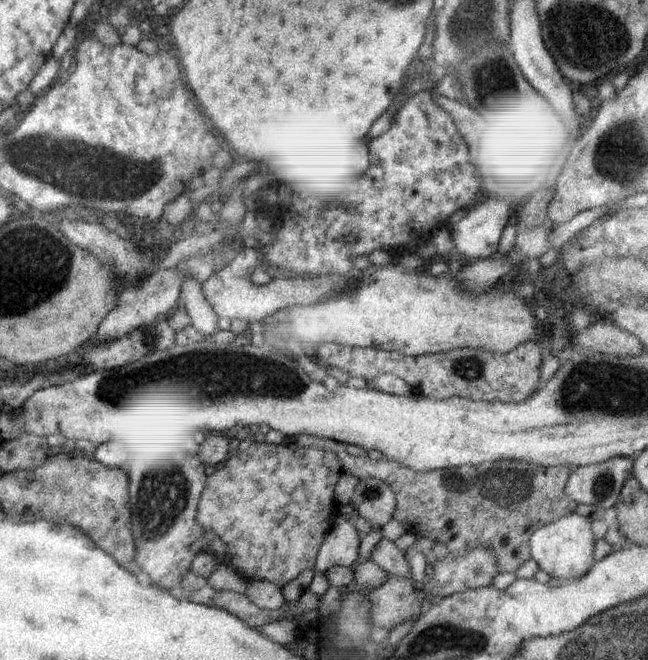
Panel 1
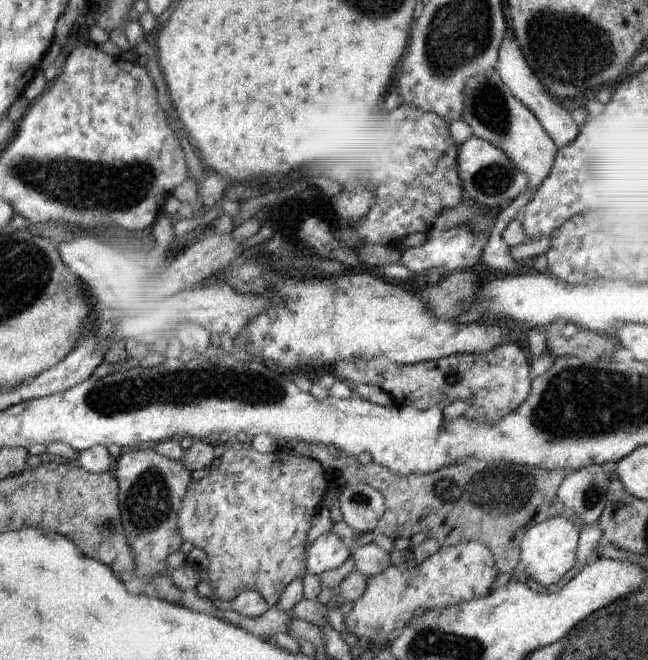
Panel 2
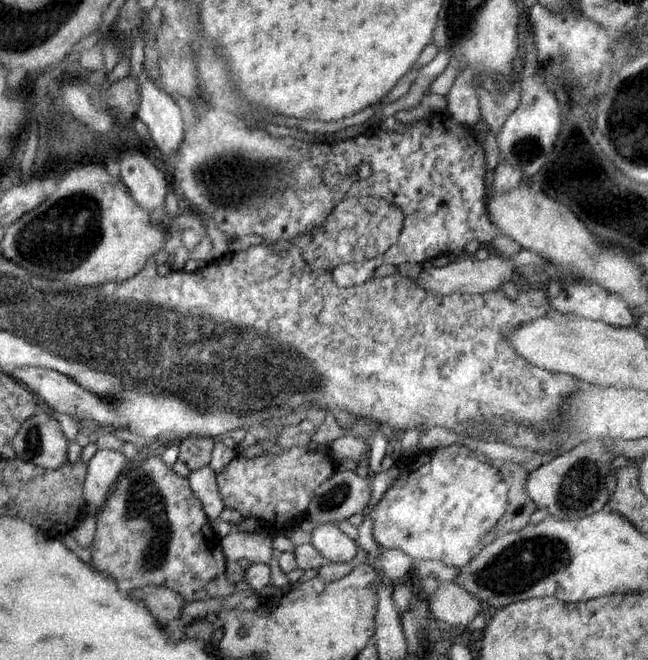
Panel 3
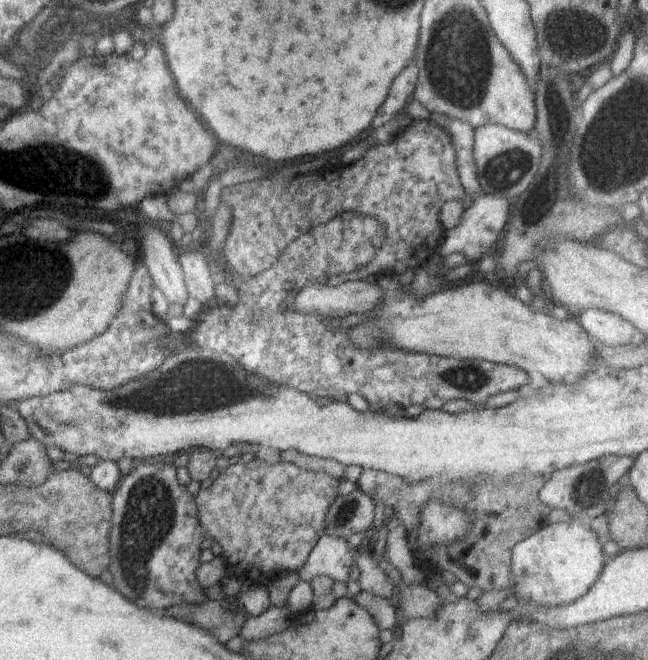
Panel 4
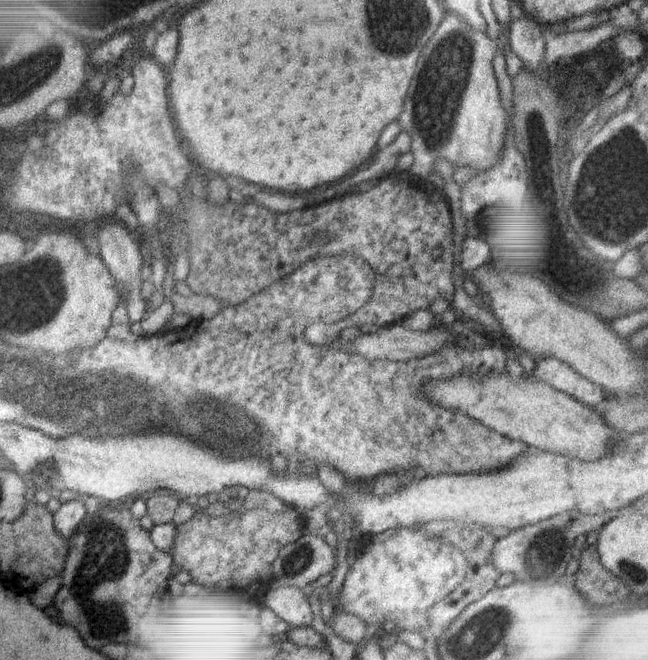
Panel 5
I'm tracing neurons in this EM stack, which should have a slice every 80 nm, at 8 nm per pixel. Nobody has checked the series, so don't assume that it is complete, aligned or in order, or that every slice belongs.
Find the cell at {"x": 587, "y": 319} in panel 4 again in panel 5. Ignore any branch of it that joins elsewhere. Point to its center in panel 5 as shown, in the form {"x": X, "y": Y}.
{"x": 554, "y": 371}

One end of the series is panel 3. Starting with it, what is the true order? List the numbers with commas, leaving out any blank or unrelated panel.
3, 5, 4, 1, 2

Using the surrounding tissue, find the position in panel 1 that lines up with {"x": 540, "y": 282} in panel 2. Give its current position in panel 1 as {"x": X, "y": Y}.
{"x": 553, "y": 275}

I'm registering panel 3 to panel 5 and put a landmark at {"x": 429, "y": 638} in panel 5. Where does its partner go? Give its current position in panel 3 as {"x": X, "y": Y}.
{"x": 469, "y": 570}

